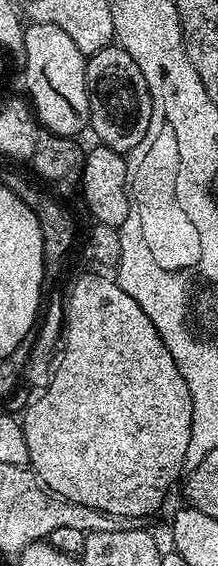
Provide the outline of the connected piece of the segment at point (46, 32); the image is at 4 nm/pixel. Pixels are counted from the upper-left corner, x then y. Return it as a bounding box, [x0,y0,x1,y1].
[25,22,89,136]

